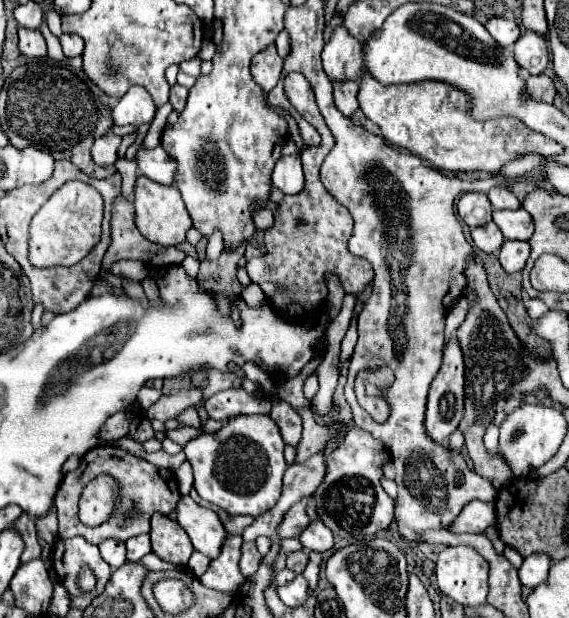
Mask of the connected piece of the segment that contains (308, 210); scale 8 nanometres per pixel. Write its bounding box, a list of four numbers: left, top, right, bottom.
[246,73,373,319]

